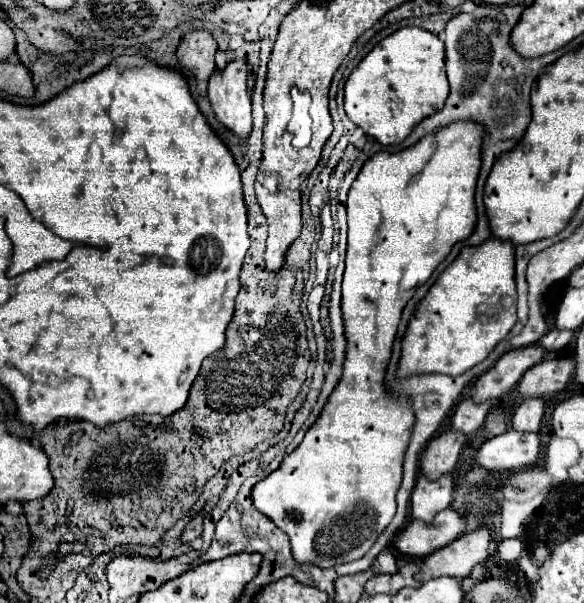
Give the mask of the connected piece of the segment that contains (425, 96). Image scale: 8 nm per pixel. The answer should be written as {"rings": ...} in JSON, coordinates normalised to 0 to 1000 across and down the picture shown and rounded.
{"rings":[[[712,43],[661,60],[599,123],[589,143],[592,192],[651,239],[685,239],[729,192],[750,186],[767,163],[760,70]]]}

